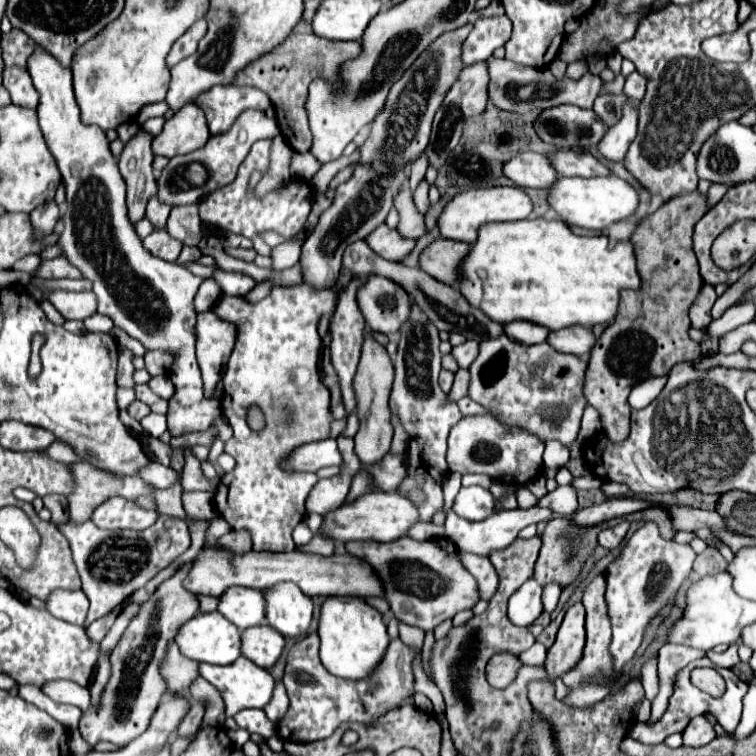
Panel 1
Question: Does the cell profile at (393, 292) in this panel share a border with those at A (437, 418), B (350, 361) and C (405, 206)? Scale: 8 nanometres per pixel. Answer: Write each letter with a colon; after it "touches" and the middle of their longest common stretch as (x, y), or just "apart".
A: touches (408, 316)
B: touches (359, 305)
C: apart

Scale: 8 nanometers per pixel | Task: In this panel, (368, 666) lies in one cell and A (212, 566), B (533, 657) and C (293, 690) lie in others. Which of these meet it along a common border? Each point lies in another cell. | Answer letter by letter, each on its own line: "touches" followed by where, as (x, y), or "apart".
A: touches (346, 595)
B: apart
C: touches (344, 678)

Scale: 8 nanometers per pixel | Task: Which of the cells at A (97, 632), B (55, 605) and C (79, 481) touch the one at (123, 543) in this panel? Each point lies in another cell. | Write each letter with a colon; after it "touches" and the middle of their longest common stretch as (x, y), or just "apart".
A: touches (103, 615)
B: touches (88, 605)
C: touches (78, 523)

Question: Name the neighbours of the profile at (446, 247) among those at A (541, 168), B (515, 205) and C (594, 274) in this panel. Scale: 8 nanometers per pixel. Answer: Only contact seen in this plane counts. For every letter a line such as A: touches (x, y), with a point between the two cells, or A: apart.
A: apart
B: touches (456, 240)
C: touches (462, 263)

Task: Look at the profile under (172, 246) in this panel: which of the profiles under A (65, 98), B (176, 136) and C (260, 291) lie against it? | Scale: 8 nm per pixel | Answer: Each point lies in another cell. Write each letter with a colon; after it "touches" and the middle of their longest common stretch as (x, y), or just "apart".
A: touches (154, 254)
B: apart
C: apart

